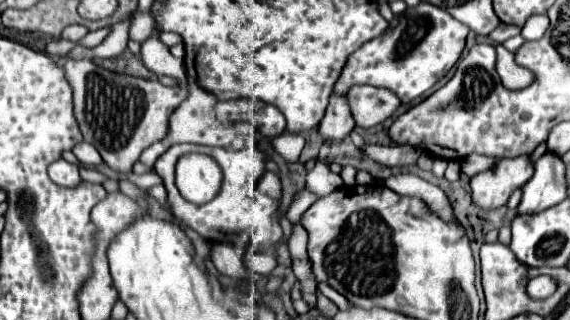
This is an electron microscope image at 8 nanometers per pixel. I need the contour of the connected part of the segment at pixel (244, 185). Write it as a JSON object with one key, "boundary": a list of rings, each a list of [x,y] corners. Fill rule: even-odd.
{"boundary":[[[173,145],[167,153],[163,153],[157,163],[155,163],[155,171],[163,177],[163,185],[167,189],[167,205],[171,209],[171,213],[181,219],[183,223],[187,223],[193,231],[197,231],[201,237],[207,237],[211,235],[211,229],[215,231],[223,231],[223,233],[249,233],[251,235],[251,241],[255,245],[261,245],[261,243],[267,243],[271,239],[271,225],[273,225],[273,217],[279,209],[279,205],[259,193],[257,185],[251,185],[243,179],[243,177],[229,177],[229,163],[231,163],[231,153],[229,149],[219,149],[219,147],[203,147],[203,145]],[[187,153],[205,153],[209,157],[213,157],[217,161],[217,165],[221,167],[221,173],[223,173],[223,181],[221,181],[221,189],[219,193],[209,201],[209,203],[203,203],[203,205],[195,205],[195,203],[189,203],[185,201],[181,195],[179,195],[179,189],[175,187],[175,163],[181,155],[187,155]]]}

